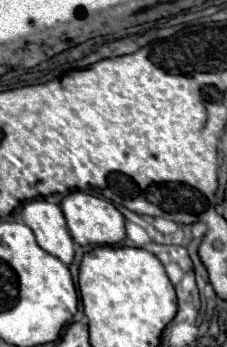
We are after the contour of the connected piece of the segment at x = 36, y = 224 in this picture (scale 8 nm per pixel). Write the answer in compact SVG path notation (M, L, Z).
M46 200L24 202L20 208L20 218L26 226L32 228L42 250L56 256L64 264L74 260L74 242L68 236L64 214L60 212L58 204Z

